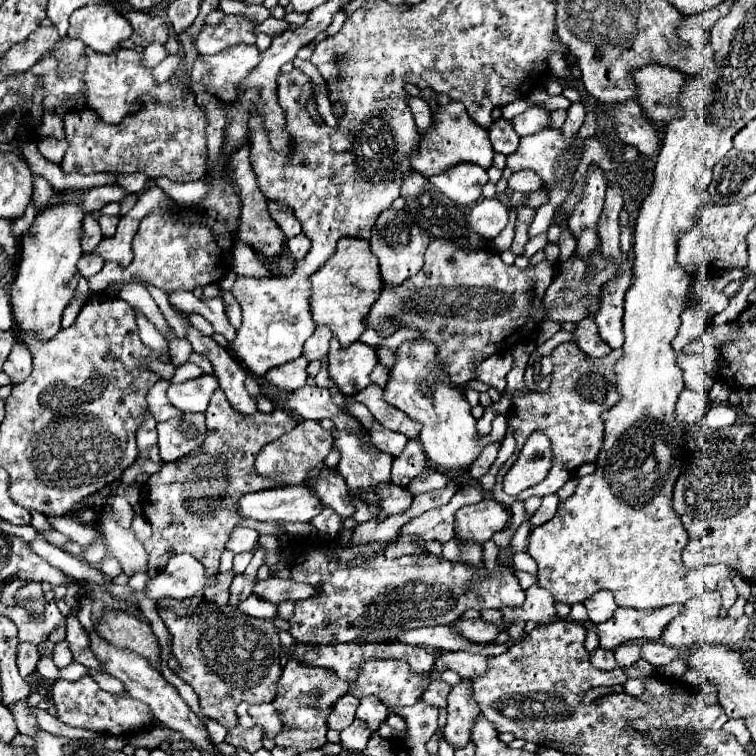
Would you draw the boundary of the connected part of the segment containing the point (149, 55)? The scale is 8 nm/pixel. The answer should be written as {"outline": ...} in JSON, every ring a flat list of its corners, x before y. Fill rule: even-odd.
{"outline":[[156,42,148,44,144,50,144,62,148,66,156,66,164,56,166,56,166,48,162,44,156,44]]}

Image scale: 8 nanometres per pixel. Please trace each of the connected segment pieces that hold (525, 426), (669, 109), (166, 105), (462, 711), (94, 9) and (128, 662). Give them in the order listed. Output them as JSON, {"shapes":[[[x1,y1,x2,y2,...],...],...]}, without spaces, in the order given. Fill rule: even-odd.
{"shapes":[[[564,342,564,344,554,348,554,352,550,354,552,362,554,362,550,390,546,394,530,392,530,394,516,394,514,396,516,414,512,416,510,424,512,424,514,436,516,436,516,450,504,462,504,466,500,468,500,472,496,476,494,500,504,504,506,508,510,508,514,500,526,500,530,496,542,498,542,496,548,496,548,494,556,494,568,480,572,480,576,476,572,472,576,472,582,464,596,462,596,456,600,452,602,438,604,438,602,414,606,410,610,410,620,400,620,394,616,390,614,366,616,366,618,358,622,358,622,354,624,354,622,350,612,350,612,354,608,354,608,356,588,358,588,354,584,354,574,342],[534,430,540,430,550,438,552,454,554,454,554,466,540,484,516,494,516,496,508,496,502,490,502,478,510,470,510,466,518,458,526,438]],[[652,64,642,70,634,70,632,78,638,86,638,102,652,120,662,120,668,124,680,118,682,110,678,98,686,82,682,72]],[[160,84,156,90,148,92,144,98,144,108,128,118,124,118,120,124,106,124,92,108,84,108,82,112,70,112,64,116,64,130,68,140,68,150,64,154,64,160,60,162,60,168,64,174,94,174,94,172,146,172,150,180,156,178,170,178,172,182,194,182,206,176,206,126,208,118,204,110,196,104,194,94,188,86,172,86,172,84]],[[462,680,460,684,452,686,448,694,448,720,444,728,444,740,454,748,466,746,470,742,470,728,480,714,476,700,472,698,472,684]],[[102,2,98,6,90,4,90,6,84,6,84,8,76,10,70,16,68,36,82,40,88,48,92,48,92,50,96,50,100,54,114,54,122,46,122,42,132,36,132,26,110,2]],[[88,630,88,636,90,636,92,652,94,652,96,658,102,662,104,670,106,670,108,674,116,676,116,678,126,686,126,690,132,694,132,698,146,702,146,704,152,708,154,716,156,716,160,722,164,722,166,726,176,728,178,732,182,732,186,740,194,742,194,744,200,746,202,750,216,752,216,750,210,746,208,732,204,730,204,726,200,724,200,720,196,718,196,714,194,714,194,712,190,710,190,706,180,698,178,690,176,690,174,686,170,686,170,684,162,678,162,674,160,674,156,668,148,666,148,660,146,660,146,658,142,658,142,656,138,656,138,654,132,654,132,650,128,650,128,648,112,646,112,644,110,644,106,638,102,638,98,632,90,632,90,630]]]}

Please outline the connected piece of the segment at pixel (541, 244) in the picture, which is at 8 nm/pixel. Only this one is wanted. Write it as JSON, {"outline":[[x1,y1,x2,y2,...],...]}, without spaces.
{"outline":[[538,234,538,236,532,236,532,238,528,238,528,242,526,242,526,246,524,246,524,256,526,258,532,258,538,250,542,250,542,248,546,248,546,244,548,244,548,238,546,238,546,234]]}

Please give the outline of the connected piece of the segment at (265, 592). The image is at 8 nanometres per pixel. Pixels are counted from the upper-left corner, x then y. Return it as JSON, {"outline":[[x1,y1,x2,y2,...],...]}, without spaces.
{"outline":[[268,578,262,580,254,586,254,594,258,594,260,598,268,598,270,602,284,602,284,600,304,600,304,598,312,598,316,594,320,594,314,586,308,586,304,582,294,582,292,578,284,580,284,578]]}

